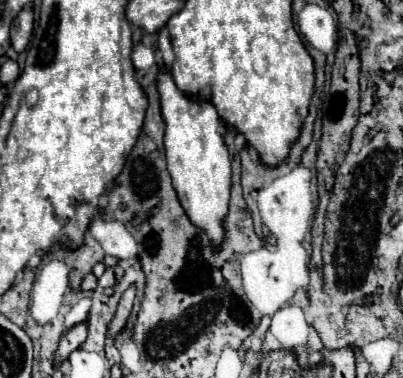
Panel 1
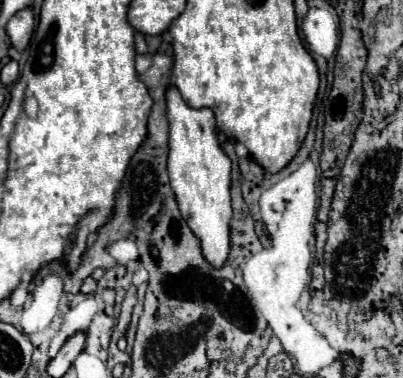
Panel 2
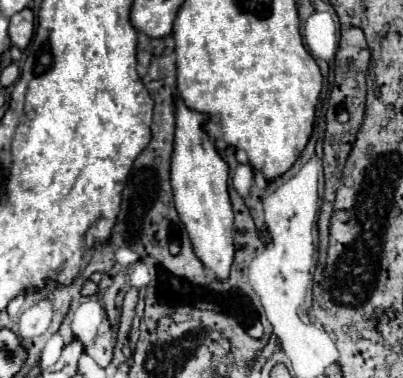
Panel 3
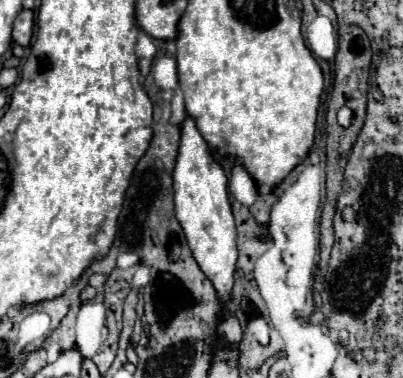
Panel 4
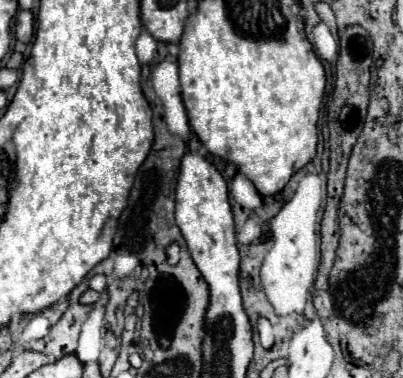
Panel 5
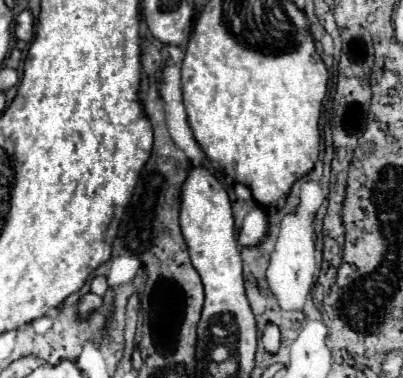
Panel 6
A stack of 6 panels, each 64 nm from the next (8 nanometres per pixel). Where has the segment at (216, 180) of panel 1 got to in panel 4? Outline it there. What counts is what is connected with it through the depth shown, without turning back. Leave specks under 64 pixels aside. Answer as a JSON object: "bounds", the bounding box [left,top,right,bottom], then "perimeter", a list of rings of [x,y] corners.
{"bounds":[174,118,238,304],"perimeter":[[[192,118],[184,120],[180,152],[174,168],[174,206],[176,220],[180,222],[188,246],[198,262],[200,270],[210,278],[216,288],[216,296],[220,296],[222,304],[228,304],[232,298],[234,286],[234,270],[238,260],[236,250],[236,226],[228,200],[228,178],[218,162],[210,156],[210,148],[196,130]]]}

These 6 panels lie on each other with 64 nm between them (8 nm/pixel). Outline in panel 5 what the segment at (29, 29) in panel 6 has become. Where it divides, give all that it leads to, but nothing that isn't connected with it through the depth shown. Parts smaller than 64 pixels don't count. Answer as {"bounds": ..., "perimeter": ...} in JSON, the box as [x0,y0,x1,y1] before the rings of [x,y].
{"bounds":[14,10,34,44],"perimeter":[[[22,10],[18,14],[14,30],[16,30],[16,40],[26,42],[26,44],[32,40],[32,36],[34,36],[34,16],[32,16],[30,10]]]}

